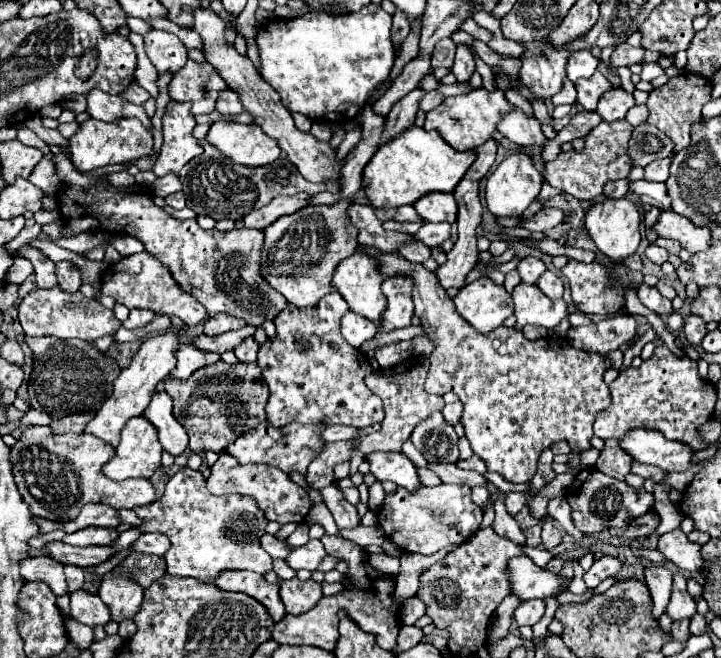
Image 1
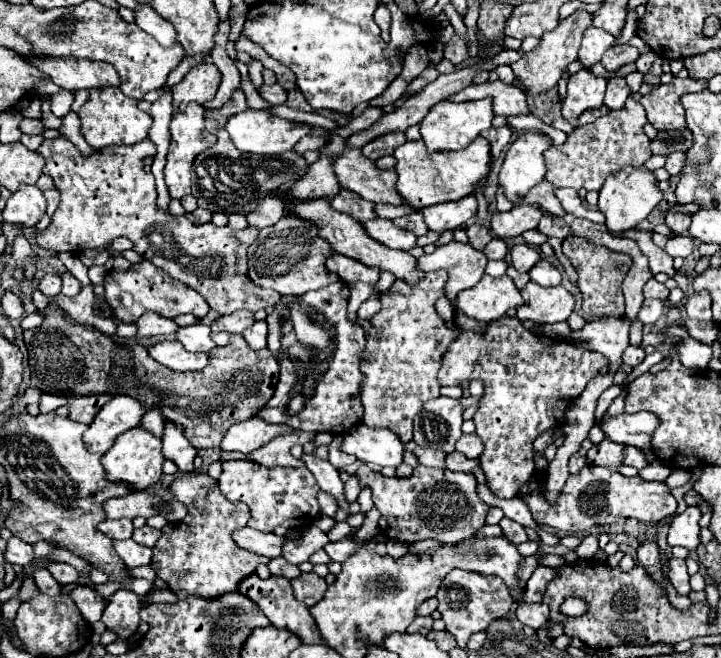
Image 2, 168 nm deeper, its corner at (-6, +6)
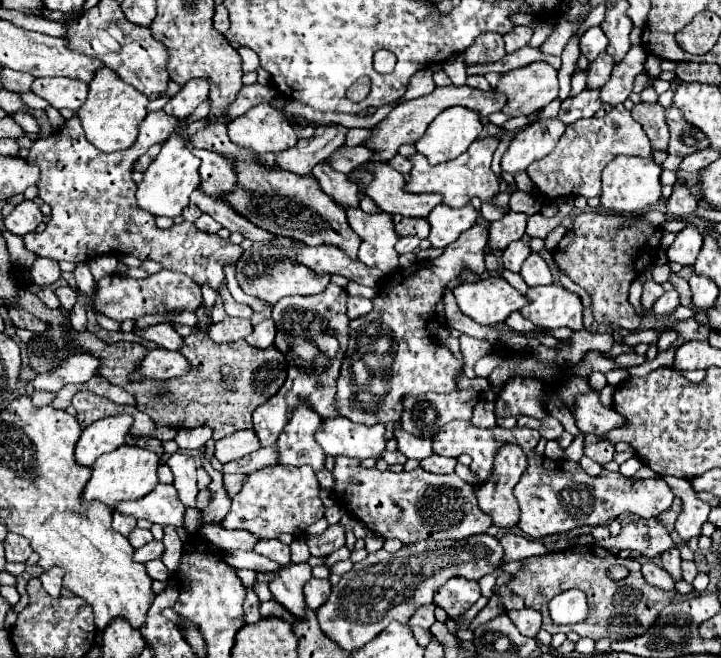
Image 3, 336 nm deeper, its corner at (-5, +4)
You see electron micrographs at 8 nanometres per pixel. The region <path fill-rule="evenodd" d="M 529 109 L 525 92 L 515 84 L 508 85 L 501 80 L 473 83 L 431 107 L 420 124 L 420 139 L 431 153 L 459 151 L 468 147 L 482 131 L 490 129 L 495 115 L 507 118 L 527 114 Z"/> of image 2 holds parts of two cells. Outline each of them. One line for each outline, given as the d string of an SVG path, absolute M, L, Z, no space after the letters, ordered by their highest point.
M501 80L487 81L481 84L471 84L457 93L452 93L447 100L454 103L475 101L489 98L492 102L494 116L516 116L529 113L525 92L515 84L505 84Z
M489 98L475 101L454 103L449 100L439 101L426 113L420 124L420 139L431 153L459 151L468 147L482 131L491 128L494 113Z

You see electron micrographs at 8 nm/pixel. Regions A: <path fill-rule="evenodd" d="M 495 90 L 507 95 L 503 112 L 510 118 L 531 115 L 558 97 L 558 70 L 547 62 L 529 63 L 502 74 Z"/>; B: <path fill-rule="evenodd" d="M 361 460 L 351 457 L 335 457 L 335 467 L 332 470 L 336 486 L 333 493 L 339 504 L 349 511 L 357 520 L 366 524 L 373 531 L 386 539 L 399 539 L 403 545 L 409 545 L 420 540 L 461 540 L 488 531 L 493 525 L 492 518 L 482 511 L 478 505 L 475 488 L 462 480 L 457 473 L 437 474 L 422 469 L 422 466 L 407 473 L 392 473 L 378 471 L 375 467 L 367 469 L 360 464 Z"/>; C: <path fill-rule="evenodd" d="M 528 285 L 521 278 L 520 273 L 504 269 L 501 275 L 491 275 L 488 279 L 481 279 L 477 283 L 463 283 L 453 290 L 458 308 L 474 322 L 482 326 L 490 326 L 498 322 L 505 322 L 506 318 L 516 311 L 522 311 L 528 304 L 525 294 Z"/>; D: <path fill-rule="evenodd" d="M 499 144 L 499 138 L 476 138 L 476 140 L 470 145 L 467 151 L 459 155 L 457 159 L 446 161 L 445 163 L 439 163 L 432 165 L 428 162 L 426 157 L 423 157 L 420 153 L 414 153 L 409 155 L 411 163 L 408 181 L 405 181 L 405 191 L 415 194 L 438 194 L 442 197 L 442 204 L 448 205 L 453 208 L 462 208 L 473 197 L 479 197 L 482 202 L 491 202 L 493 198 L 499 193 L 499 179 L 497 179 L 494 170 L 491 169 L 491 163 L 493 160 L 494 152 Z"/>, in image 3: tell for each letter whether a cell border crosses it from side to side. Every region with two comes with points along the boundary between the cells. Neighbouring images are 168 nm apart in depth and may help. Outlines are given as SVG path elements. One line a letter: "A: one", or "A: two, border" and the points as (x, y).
A: one
B: one
C: two, border (500, 275), (512, 285), (524, 295)
D: one

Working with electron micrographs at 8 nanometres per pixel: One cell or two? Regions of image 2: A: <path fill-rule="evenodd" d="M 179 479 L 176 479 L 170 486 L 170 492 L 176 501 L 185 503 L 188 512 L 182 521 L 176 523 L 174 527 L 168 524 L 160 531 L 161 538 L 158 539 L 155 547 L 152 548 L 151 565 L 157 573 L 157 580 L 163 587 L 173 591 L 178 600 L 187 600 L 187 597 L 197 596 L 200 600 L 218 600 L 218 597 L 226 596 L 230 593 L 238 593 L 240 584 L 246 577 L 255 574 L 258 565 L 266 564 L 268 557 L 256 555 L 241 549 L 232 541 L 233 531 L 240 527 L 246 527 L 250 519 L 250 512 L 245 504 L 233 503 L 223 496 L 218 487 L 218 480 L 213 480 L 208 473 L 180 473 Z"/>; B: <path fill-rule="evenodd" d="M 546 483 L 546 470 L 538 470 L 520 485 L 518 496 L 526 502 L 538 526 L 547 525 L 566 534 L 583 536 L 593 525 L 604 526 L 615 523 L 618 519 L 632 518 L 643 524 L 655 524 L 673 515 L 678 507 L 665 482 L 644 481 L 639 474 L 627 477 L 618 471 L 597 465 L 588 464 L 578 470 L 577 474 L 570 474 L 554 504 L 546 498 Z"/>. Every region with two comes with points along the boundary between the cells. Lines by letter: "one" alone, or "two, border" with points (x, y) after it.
A: one
B: one

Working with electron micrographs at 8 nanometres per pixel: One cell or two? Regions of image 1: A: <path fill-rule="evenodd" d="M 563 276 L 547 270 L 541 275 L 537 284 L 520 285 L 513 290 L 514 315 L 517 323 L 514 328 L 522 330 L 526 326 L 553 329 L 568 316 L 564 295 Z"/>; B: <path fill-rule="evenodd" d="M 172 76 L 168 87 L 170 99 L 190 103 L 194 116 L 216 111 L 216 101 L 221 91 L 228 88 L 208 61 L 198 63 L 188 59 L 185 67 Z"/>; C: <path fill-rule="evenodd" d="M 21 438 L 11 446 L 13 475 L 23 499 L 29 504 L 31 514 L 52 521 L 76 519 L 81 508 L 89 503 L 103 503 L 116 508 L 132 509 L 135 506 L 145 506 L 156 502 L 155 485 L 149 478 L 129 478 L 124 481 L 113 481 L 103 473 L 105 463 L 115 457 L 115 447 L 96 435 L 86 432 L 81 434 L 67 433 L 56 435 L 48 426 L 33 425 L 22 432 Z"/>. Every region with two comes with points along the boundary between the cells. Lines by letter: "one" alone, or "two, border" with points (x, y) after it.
A: two, border (537, 284), (536, 286), (548, 298), (562, 298)
B: one
C: one

